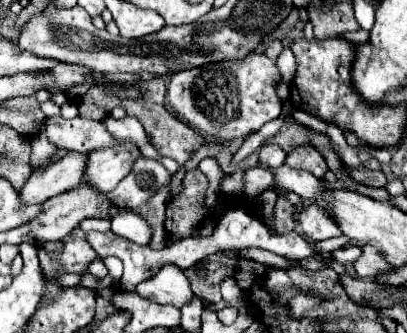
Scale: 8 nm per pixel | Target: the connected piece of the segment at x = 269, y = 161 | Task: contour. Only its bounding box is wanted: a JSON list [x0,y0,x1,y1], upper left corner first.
[260,144,286,168]

